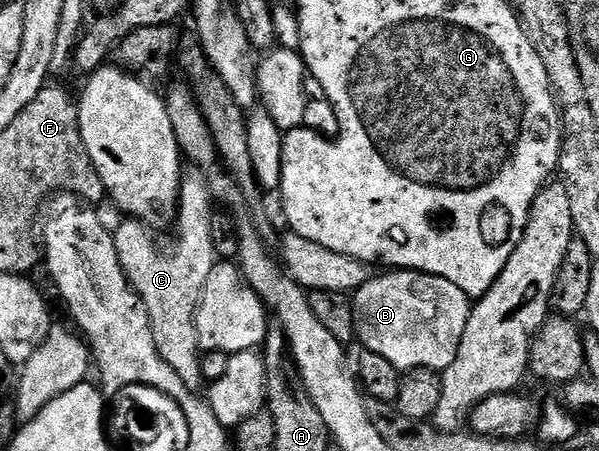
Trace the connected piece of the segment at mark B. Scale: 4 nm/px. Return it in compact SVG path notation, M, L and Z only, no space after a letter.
M390 270L386 276L375 275L364 286L353 293L354 330L357 339L362 340L361 347L368 352L380 354L380 358L388 358L392 366L399 370L411 368L433 368L444 370L452 366L456 354L460 350L460 338L464 338L464 326L468 326L468 318L472 307L471 297L460 290L448 278L433 276L427 272L409 270Z

